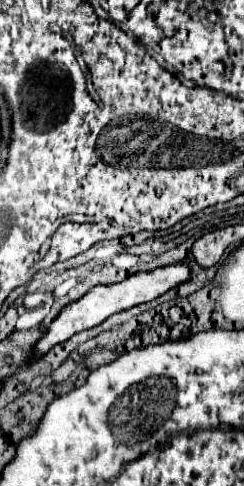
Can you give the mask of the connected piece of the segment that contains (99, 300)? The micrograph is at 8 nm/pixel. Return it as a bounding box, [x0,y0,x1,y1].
[32,262,190,360]

